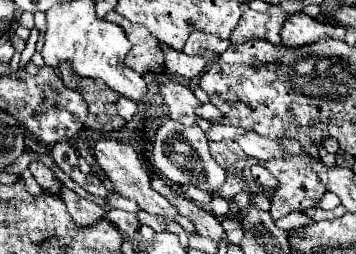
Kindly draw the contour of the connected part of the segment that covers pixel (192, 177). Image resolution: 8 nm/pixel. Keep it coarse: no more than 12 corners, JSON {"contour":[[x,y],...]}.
{"contour":[[166,118],[152,155],[160,174],[212,195],[220,218],[228,202],[211,193],[226,172],[208,150],[200,126]]}

